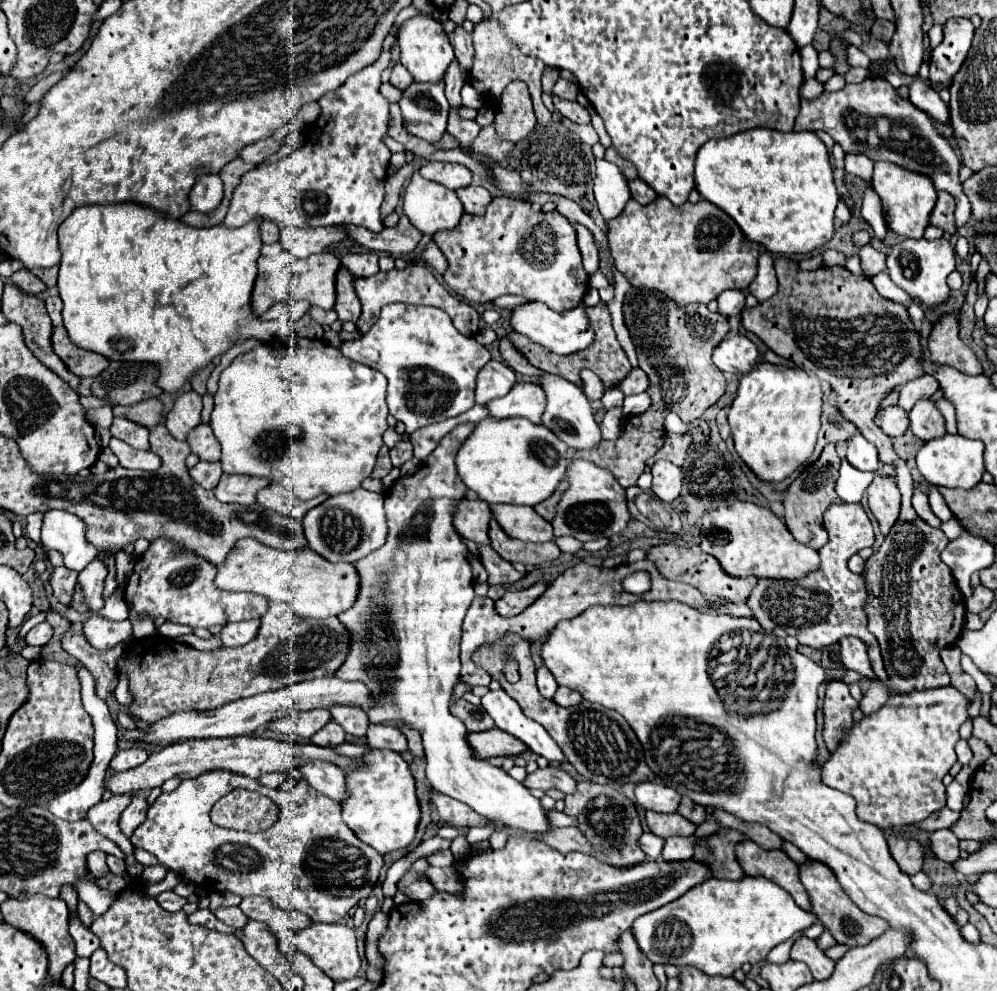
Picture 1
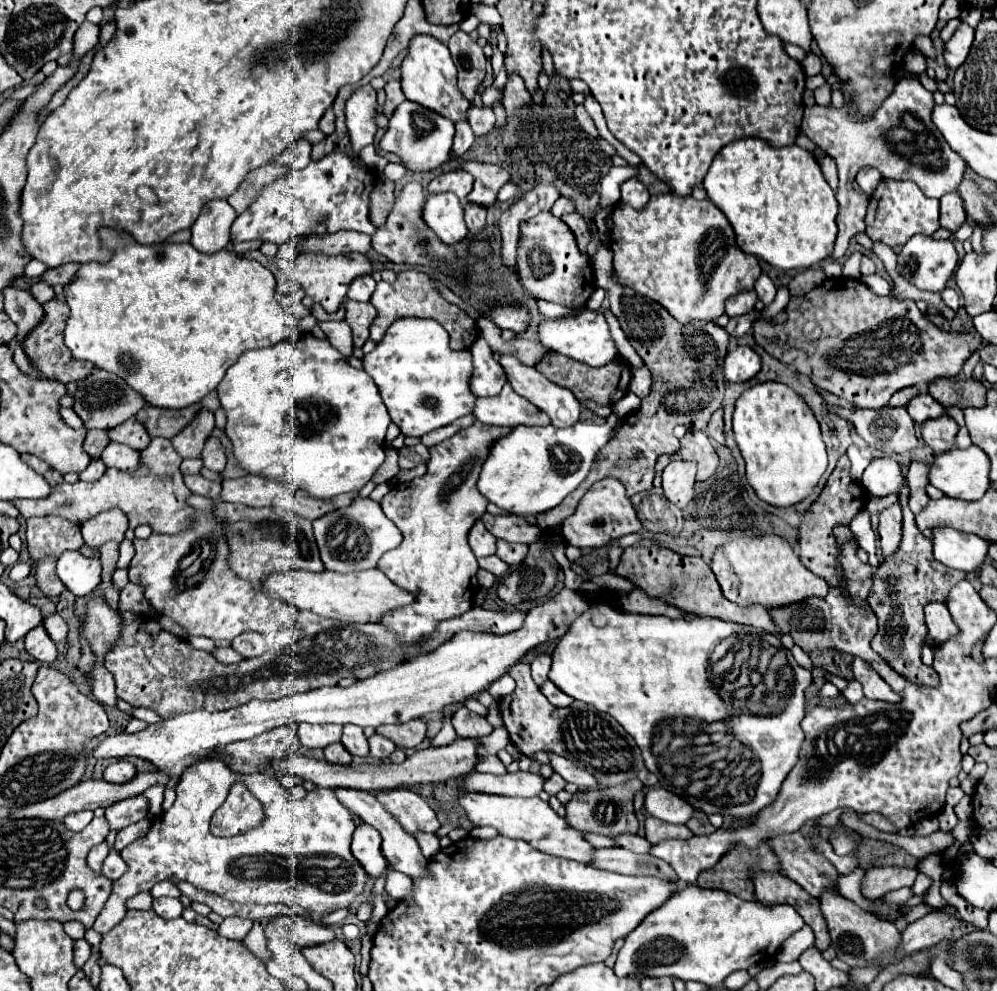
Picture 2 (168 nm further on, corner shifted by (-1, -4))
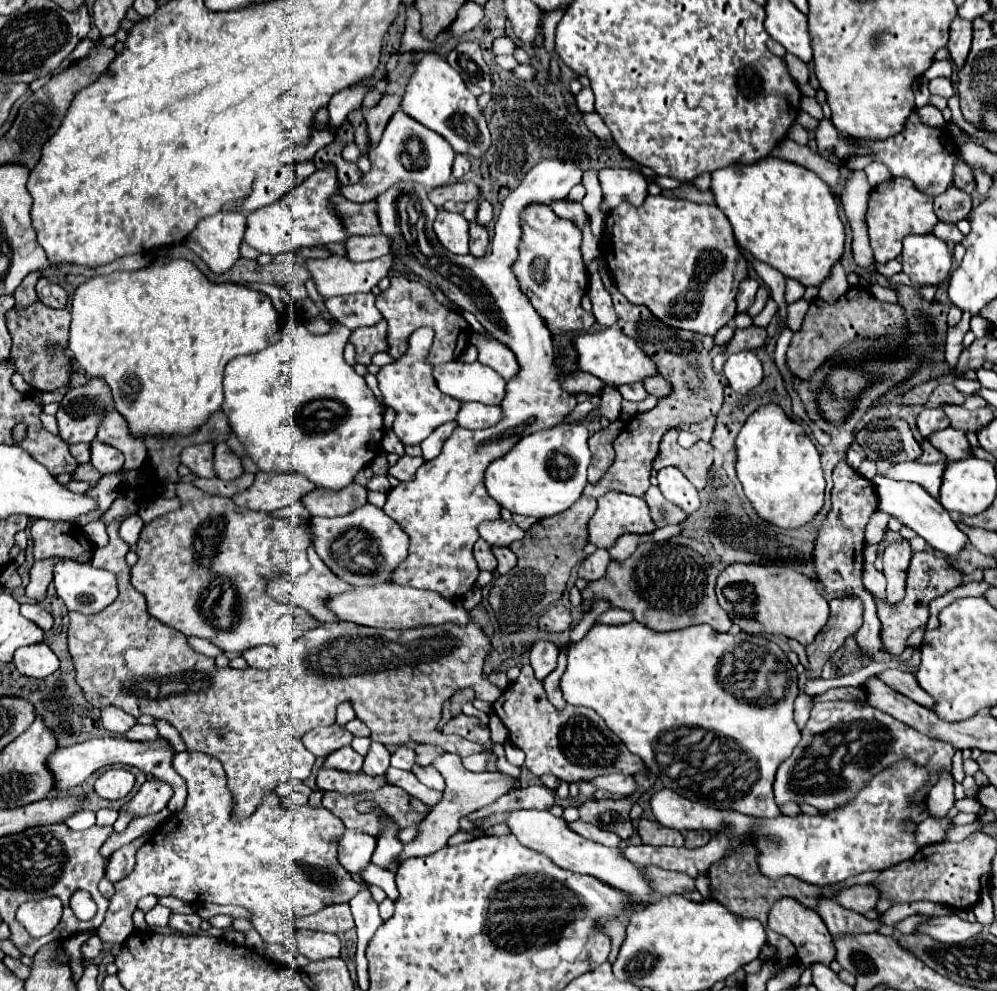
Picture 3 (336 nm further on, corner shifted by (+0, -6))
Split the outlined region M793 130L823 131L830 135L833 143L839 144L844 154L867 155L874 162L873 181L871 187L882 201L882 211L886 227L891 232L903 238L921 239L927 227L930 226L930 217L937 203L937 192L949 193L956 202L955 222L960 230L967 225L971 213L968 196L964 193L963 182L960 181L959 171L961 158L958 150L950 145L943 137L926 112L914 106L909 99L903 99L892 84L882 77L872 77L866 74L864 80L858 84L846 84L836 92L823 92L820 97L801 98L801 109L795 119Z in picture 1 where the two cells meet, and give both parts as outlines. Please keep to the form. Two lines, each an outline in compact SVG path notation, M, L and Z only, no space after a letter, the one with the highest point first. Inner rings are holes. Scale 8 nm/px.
M866 74L864 80L858 84L846 84L843 89L836 92L823 92L820 97L801 98L801 109L798 118L795 119L793 130L802 131L823 131L830 135L833 143L839 144L844 154L867 155L872 162L886 161L903 166L903 169L927 175L932 180L936 192L949 193L956 202L955 222L960 230L967 225L971 213L971 205L968 196L964 193L963 182L960 181L959 171L961 158L958 150L950 145L946 137L943 137L926 112L914 106L909 99L903 99L892 84L887 83L882 77L872 77Z
M878 161L874 163L871 187L882 201L882 211L886 227L903 238L921 239L937 203L937 192L927 175L919 175L903 169L895 163Z

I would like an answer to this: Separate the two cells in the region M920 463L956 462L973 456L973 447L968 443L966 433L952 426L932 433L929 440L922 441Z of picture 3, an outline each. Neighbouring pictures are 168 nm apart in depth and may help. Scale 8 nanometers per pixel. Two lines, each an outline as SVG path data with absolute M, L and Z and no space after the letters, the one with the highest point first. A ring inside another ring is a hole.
M952 426L932 433L929 440L946 456L947 462L964 460L974 455L973 447L968 443L966 433L952 428Z
M924 440L922 441L920 448L922 449L922 455L919 459L917 459L920 463L937 463L937 462L943 462L947 464L947 458L944 456L944 454L936 449L934 445L932 445L932 442L930 440Z

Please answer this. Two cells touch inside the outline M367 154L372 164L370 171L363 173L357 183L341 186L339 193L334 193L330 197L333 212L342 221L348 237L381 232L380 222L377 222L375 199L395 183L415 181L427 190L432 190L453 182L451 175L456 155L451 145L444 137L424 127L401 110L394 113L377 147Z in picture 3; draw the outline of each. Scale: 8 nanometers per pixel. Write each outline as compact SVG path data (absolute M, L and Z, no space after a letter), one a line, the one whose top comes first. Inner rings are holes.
M401 110L394 113L377 147L367 154L372 164L370 171L363 173L357 183L339 188L343 197L356 204L375 201L385 189L401 181L415 181L427 190L453 182L451 175L456 155L451 145L444 140L444 137L424 127Z
M340 192L330 197L333 212L338 215L344 225L347 236L378 234L381 232L380 222L377 222L375 201L356 204L348 201Z

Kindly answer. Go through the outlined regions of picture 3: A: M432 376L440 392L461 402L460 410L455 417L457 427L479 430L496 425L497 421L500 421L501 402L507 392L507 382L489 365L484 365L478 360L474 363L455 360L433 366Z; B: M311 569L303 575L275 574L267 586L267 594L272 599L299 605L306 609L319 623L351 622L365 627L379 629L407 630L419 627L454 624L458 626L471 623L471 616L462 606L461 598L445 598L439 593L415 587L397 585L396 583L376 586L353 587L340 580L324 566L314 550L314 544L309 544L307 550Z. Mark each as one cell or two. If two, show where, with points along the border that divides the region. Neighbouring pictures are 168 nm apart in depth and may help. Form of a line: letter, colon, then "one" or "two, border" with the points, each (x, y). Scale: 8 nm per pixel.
A: two, border (461, 403), (476, 401), (483, 404), (500, 406)
B: two, border (353, 587), (350, 591), (333, 596), (326, 602), (326, 605), (341, 621)

